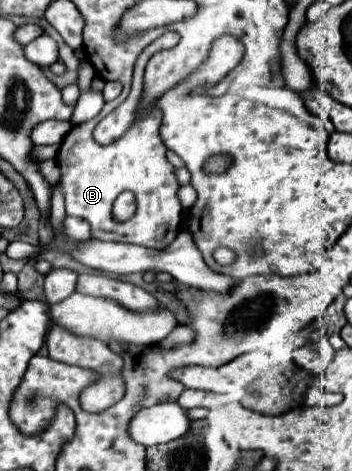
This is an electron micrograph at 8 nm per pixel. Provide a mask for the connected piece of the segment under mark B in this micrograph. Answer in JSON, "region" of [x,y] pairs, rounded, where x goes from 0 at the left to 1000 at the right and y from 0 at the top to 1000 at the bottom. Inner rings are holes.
{"region":[[[423,231],[423,240],[384,261],[338,299],[315,308],[276,308],[264,295],[264,274],[287,248],[270,248],[236,265],[207,270],[207,278],[173,304],[162,325],[162,350],[173,359],[168,393],[185,414],[185,444],[202,461],[230,461],[253,469],[259,499],[293,512],[389,516],[435,529],[469,529],[497,512],[514,431],[503,423],[509,389],[497,380],[497,359],[474,342],[474,312],[452,291],[457,236]],[[378,406],[389,448],[361,469],[321,465],[321,427],[338,410]]]}

